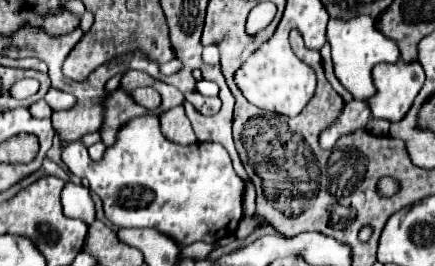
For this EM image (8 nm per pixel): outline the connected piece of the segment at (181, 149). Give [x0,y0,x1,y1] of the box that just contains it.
[63,117,245,245]

